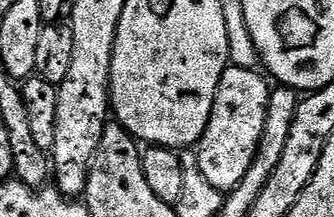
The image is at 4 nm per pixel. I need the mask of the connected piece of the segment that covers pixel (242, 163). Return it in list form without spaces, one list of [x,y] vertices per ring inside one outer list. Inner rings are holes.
[[[230,64],[224,70],[208,127],[194,150],[202,176],[206,176],[215,190],[235,190],[254,164],[263,129],[266,128],[268,102],[272,94],[267,81],[269,79],[259,69],[250,66]]]

